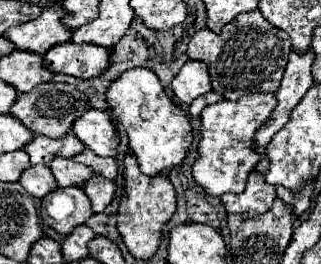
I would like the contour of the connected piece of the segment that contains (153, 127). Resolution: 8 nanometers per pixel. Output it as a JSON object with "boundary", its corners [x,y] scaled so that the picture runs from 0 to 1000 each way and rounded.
{"boundary":[[[405,258],[374,295],[349,303],[330,341],[330,386],[399,508],[399,553],[430,598],[436,644],[455,667],[511,659],[561,629],[586,553],[598,545],[598,477],[573,424],[517,364],[492,288],[467,258]]]}

